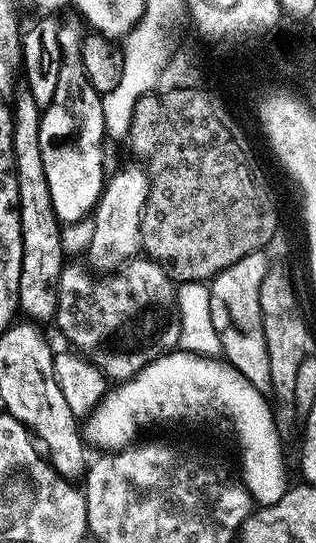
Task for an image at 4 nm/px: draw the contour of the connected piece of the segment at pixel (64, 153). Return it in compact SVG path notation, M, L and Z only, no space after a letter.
M64 23L60 28L61 69L53 100L40 116L38 145L42 149L42 169L46 169L46 185L50 189L52 209L61 224L87 220L95 212L96 203L104 192L103 101L84 73L82 65L81 24Z

